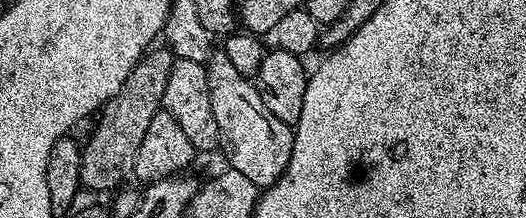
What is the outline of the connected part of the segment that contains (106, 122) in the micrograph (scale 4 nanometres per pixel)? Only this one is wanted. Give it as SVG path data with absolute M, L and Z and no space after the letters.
M161 45L148 50L132 73L126 77L121 89L114 94L109 102L100 110L96 118L97 125L82 146L82 163L80 184L87 190L116 190L127 175L134 170L137 149L149 129L149 122L161 109L164 91L168 87L169 73L172 71L174 55L170 48Z

